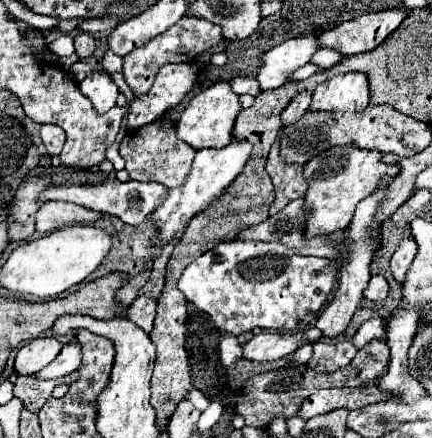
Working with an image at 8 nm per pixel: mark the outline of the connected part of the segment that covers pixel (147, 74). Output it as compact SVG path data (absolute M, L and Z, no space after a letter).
M182 18L180 22L176 22L172 28L168 28L164 34L156 36L154 40L150 40L148 44L136 48L132 54L124 56L124 66L122 66L122 74L126 84L130 86L130 90L134 92L134 96L144 96L148 94L148 90L152 88L154 76L158 74L158 70L164 66L164 62L192 62L194 58L198 58L202 52L206 52L208 48L216 46L222 40L222 28L218 24L212 24L208 20L202 18Z

